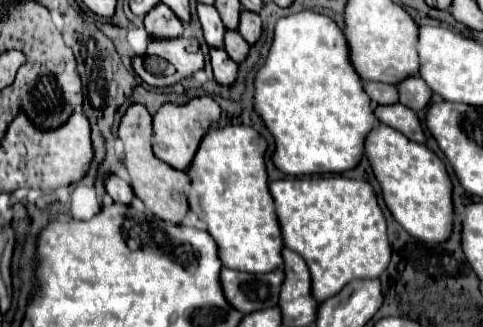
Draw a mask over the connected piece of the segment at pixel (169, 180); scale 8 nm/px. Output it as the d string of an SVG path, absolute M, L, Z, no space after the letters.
M132 104L128 112L122 118L122 124L118 128L118 136L124 142L126 148L126 168L130 174L130 184L136 192L136 196L164 222L172 224L182 224L182 220L188 216L190 206L188 206L188 184L190 176L186 172L180 172L160 158L154 156L152 152L152 116L142 104Z

